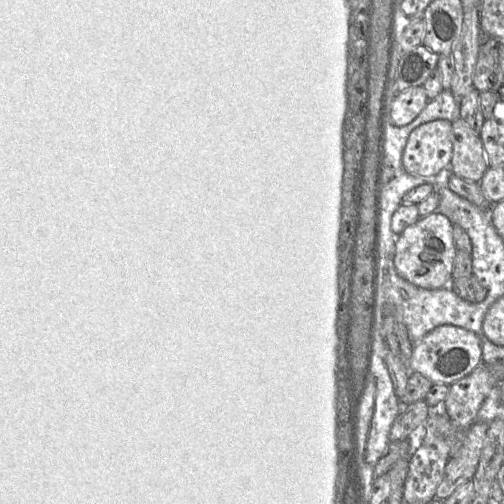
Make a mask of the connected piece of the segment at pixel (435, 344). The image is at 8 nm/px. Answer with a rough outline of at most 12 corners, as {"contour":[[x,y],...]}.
{"contour":[[441,325],[415,342],[410,372],[448,386],[482,363],[478,336]]}

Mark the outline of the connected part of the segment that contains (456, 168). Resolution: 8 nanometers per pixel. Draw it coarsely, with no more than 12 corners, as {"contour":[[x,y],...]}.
{"contour":[[452,122],[450,171],[480,183],[490,167],[480,135]]}

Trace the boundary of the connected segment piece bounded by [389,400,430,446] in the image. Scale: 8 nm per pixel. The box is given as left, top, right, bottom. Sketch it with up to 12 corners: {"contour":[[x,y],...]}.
{"contour":[[425,400],[402,409],[389,438],[408,440],[416,435],[430,415]]}

